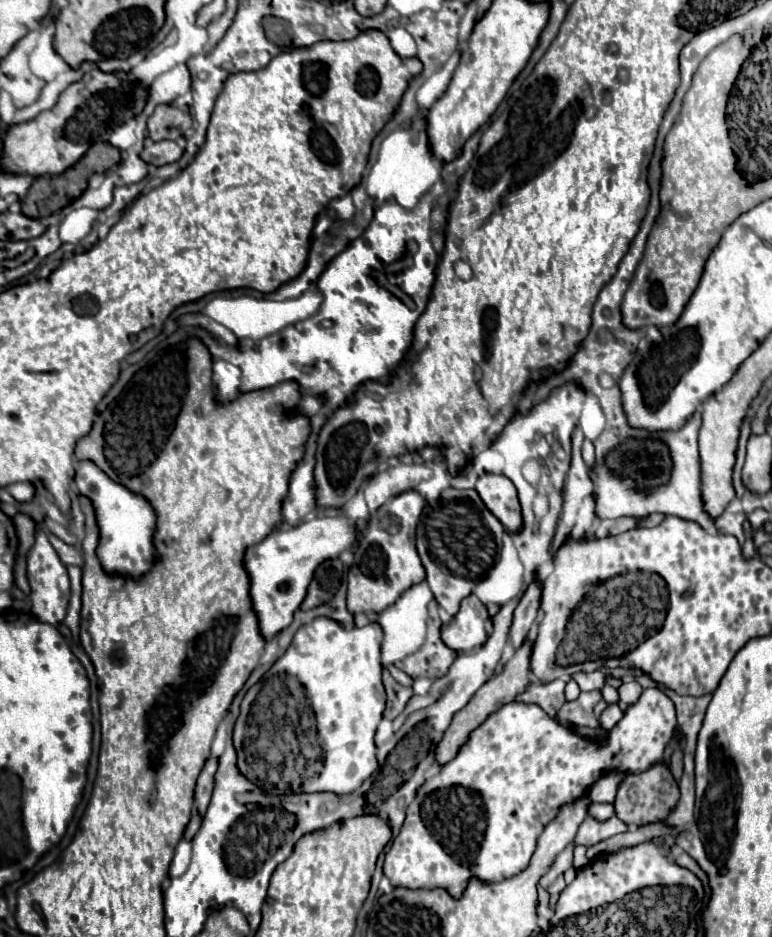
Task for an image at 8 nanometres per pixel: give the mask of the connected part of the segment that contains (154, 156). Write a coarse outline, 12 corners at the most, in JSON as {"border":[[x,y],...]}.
{"border":[[172,140],[146,142],[142,158],[164,166],[180,160],[184,150]]}

